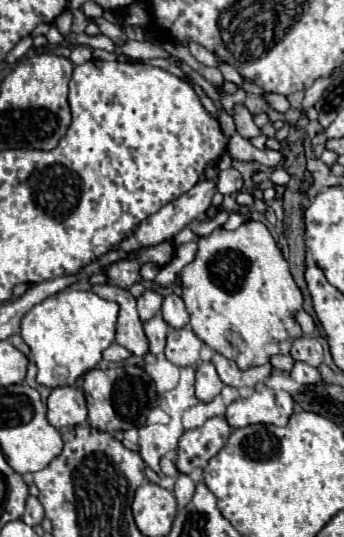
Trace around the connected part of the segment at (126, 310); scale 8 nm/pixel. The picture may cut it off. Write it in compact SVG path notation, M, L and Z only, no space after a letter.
M100 284L94 288L94 292L100 298L118 302L120 316L118 316L118 326L116 326L116 342L128 348L134 356L144 358L150 352L150 344L144 334L142 320L136 312L136 298L128 290L112 286L112 284Z

